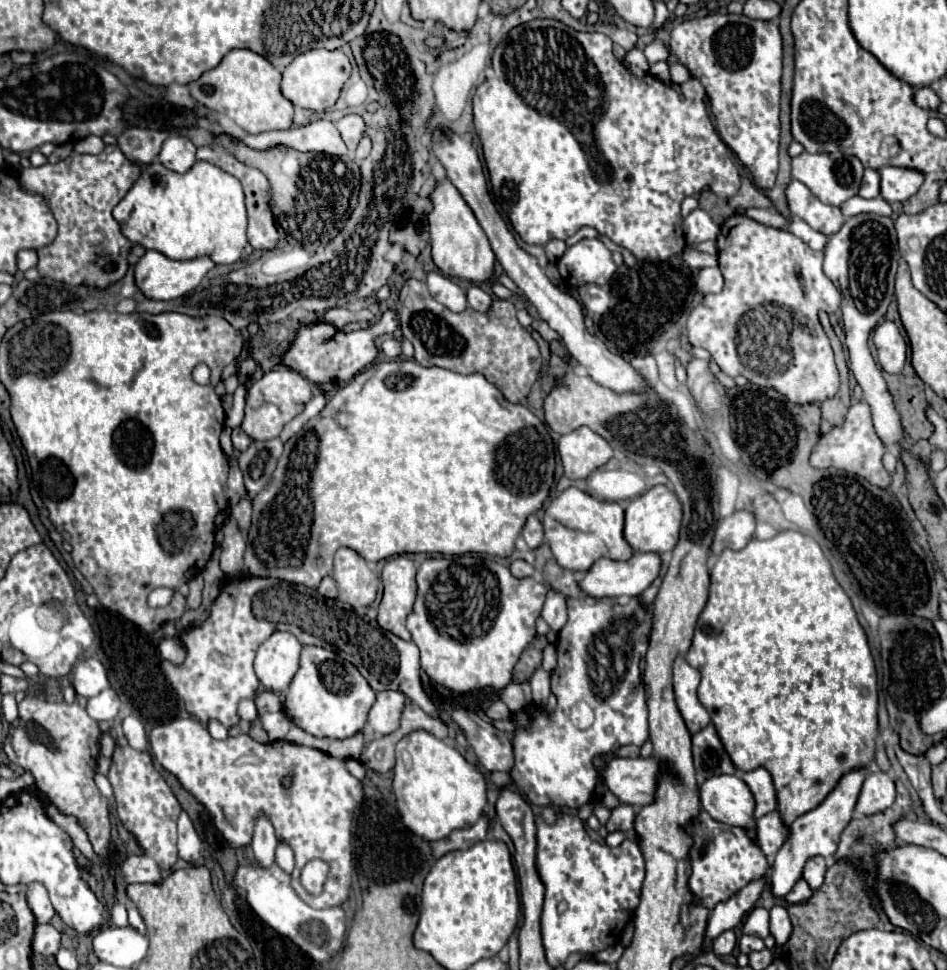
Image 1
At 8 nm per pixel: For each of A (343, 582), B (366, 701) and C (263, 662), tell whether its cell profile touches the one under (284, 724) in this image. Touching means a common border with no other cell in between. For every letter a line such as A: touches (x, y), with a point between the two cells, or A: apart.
A: apart
B: touches (289, 717)
C: apart

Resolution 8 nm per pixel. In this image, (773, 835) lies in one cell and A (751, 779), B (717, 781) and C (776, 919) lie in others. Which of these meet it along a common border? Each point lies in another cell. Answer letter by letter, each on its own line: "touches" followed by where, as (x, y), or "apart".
A: touches (765, 814)
B: touches (753, 828)
C: apart

